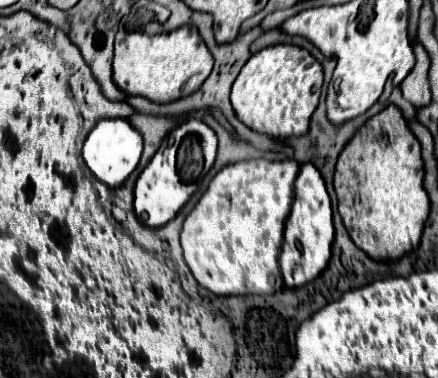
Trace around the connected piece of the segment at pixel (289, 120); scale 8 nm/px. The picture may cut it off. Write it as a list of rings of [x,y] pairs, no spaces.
[[[276,44],[254,54],[232,84],[232,106],[236,116],[252,130],[272,136],[290,138],[308,132],[308,122],[318,106],[322,86],[322,64],[308,50],[292,44]]]

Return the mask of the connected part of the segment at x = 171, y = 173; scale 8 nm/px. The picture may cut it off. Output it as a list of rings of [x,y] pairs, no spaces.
[[[164,144],[160,148],[160,154],[158,152],[154,154],[154,158],[146,164],[146,168],[140,172],[140,176],[136,180],[136,186],[134,186],[134,212],[136,212],[136,218],[144,226],[160,228],[176,216],[176,212],[188,202],[188,198],[194,194],[194,190],[196,190],[194,182],[184,182],[178,176],[176,150],[172,150],[172,146],[168,146],[168,144]]]

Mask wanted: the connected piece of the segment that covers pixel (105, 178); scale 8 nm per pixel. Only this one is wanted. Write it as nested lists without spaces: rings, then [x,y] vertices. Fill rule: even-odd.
[[[120,118],[98,120],[92,126],[82,148],[82,158],[90,168],[90,172],[110,188],[118,188],[130,176],[130,172],[136,168],[140,160],[140,154],[142,154],[142,134],[128,120]]]

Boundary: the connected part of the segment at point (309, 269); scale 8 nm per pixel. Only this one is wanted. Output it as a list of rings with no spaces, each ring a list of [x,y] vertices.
[[[306,162],[300,166],[298,178],[294,182],[294,204],[284,228],[284,244],[280,254],[280,272],[288,288],[300,288],[314,280],[330,260],[330,246],[334,240],[332,206],[326,192],[324,180],[314,164]]]

